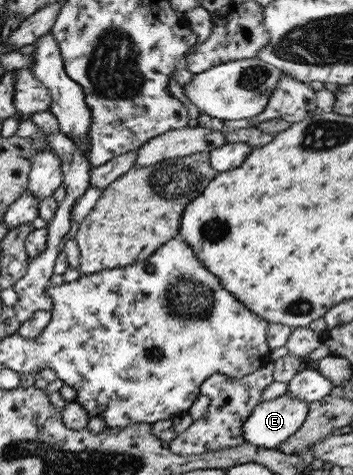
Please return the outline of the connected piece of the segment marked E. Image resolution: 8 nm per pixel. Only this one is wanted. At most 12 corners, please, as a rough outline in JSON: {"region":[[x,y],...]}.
{"region":[[287,393],[260,402],[246,442],[276,449],[305,422],[309,403]]}

